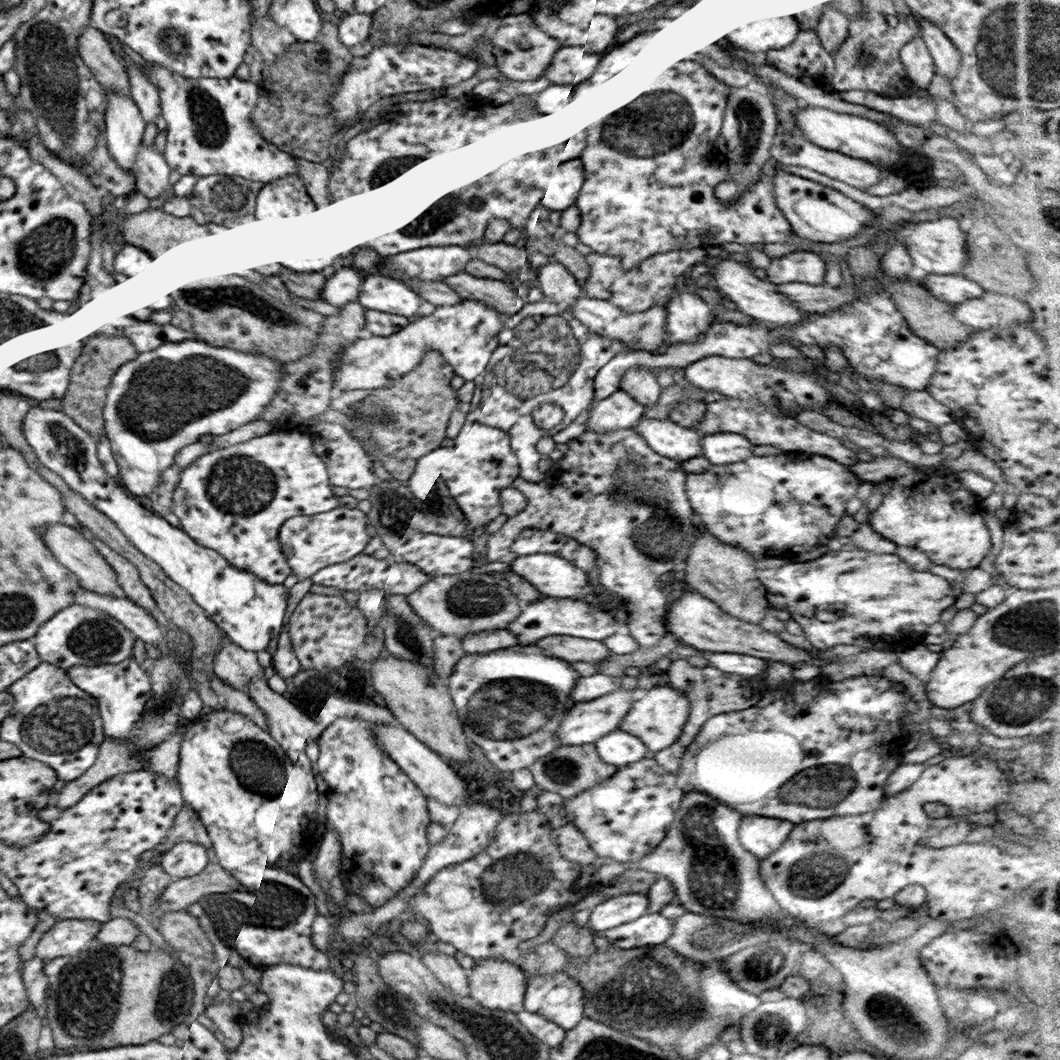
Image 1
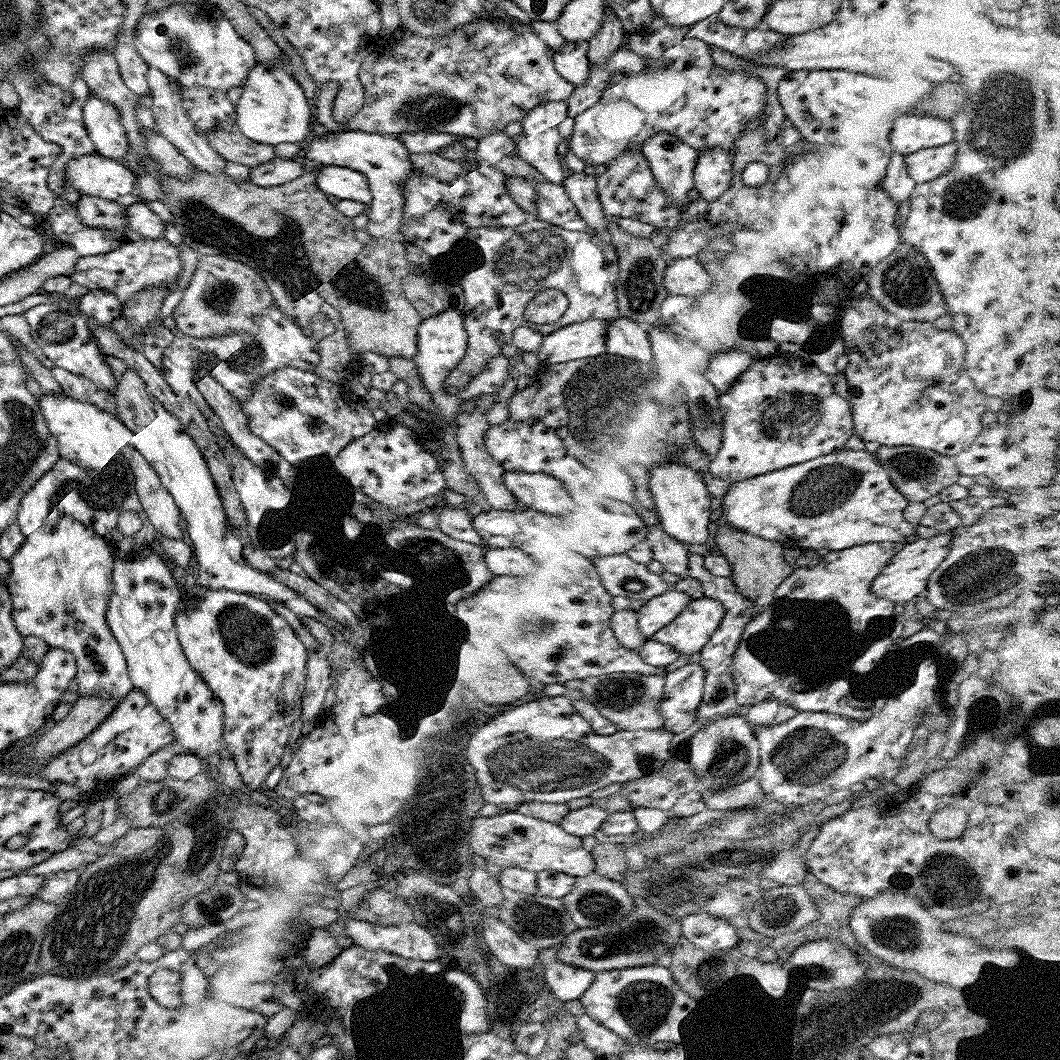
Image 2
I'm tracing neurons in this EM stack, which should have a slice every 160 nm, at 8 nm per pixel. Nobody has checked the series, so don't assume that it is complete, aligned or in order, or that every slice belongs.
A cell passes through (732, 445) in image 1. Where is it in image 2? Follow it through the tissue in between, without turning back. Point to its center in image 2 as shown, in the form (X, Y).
(725, 369)

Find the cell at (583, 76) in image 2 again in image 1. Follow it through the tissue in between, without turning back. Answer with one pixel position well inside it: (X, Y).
(555, 101)

